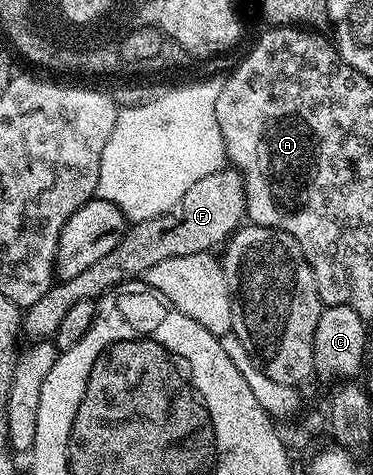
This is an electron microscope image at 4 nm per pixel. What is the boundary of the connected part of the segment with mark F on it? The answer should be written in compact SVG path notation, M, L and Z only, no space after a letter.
M226 165L211 173L211 177L195 181L195 185L191 185L191 189L183 193L183 197L170 211L142 223L132 224L119 241L119 245L115 245L115 249L107 253L107 257L99 257L95 265L83 269L83 273L78 273L75 277L54 282L53 287L47 289L47 293L43 293L39 301L35 301L35 305L24 308L21 316L24 338L29 341L52 340L64 314L78 301L96 301L120 283L144 276L145 271L159 261L200 251L212 252L215 247L220 248L229 236L242 226L245 218L245 186L240 173L232 166Z

